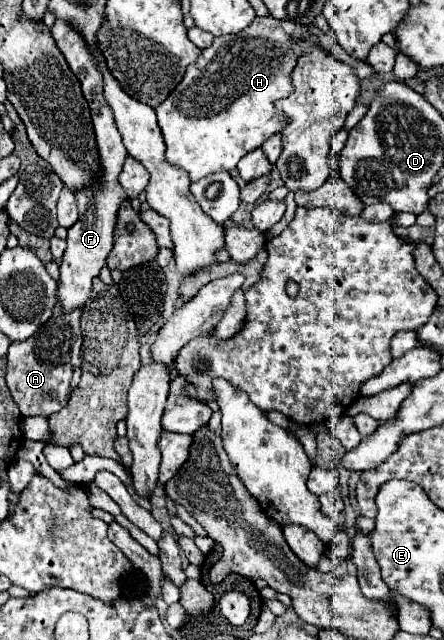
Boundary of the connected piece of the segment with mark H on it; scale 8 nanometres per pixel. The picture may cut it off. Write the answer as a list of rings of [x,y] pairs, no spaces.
[[[256,16],[242,32],[214,38],[214,44],[202,50],[198,60],[188,66],[182,82],[156,108],[158,124],[166,142],[166,162],[186,170],[192,182],[198,182],[208,174],[234,170],[242,156],[260,148],[264,140],[282,130],[286,116],[282,116],[272,102],[290,94],[288,74],[302,52],[308,52],[308,46],[296,44],[282,32],[278,20],[272,16]]]

